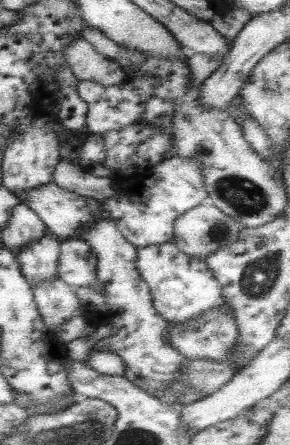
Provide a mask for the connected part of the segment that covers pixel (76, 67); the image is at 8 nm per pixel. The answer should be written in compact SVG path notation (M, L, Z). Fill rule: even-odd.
M79 38L62 47L66 63L78 80L96 81L99 85L117 85L127 78L117 61L99 54L87 40Z

